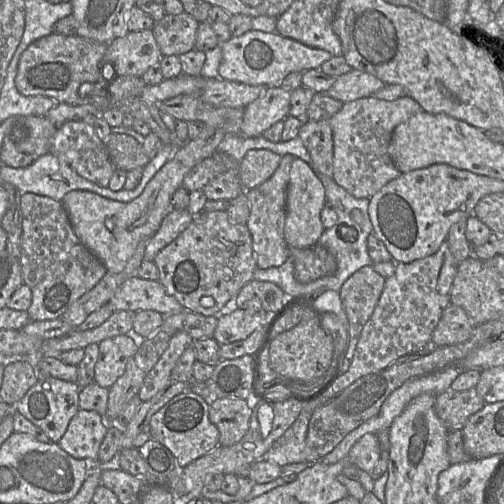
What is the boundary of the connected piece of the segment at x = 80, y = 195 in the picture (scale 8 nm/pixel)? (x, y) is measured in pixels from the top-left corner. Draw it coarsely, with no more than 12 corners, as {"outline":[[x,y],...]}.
{"outline":[[205,126],[128,203],[76,190],[61,204],[81,243],[122,272],[185,175],[226,133]]}

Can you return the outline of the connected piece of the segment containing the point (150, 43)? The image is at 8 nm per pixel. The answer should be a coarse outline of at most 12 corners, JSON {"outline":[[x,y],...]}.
{"outline":[[153,31],[110,42],[103,66],[117,76],[142,75],[162,54]]}

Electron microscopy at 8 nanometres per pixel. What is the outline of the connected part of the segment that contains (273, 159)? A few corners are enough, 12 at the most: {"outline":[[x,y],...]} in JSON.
{"outline":[[251,149],[240,160],[245,191],[269,179],[282,156]]}

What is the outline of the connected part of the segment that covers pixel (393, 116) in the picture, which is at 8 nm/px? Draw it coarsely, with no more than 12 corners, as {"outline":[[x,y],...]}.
{"outline":[[410,96],[345,102],[329,120],[333,178],[370,199],[401,172],[395,128]]}

